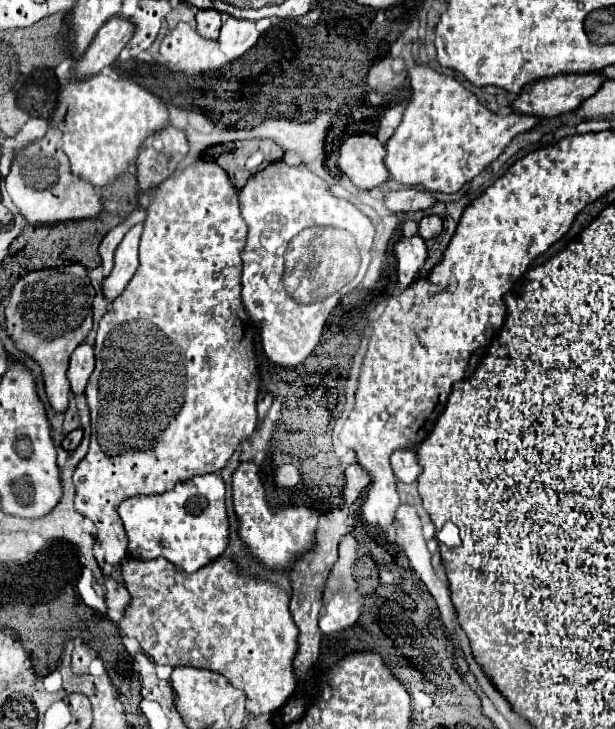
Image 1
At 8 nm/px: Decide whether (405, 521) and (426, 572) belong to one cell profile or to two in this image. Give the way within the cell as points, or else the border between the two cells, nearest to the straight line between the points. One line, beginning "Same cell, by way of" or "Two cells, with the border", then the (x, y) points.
Same cell, by way of (417, 544)

